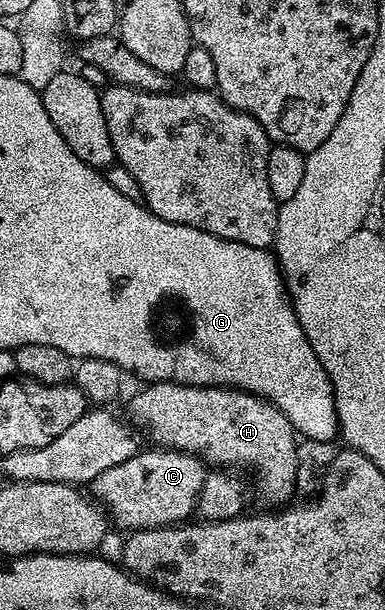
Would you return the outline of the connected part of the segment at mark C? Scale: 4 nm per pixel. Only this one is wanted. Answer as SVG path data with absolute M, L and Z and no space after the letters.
M158 446L148 447L135 453L133 458L121 462L117 466L109 466L105 474L97 474L89 488L94 499L105 509L108 517L115 520L126 530L138 530L140 528L169 528L182 524L188 519L187 516L196 511L199 495L203 484L207 480L208 469L198 456L190 452L176 452L174 448L161 448Z

